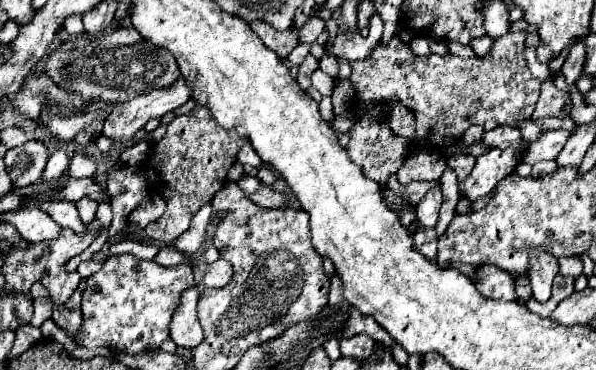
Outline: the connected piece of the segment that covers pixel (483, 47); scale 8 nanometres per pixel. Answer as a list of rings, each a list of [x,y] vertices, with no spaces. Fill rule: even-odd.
[[[482,37],[482,39],[476,39],[476,41],[472,41],[470,45],[472,45],[472,51],[476,51],[476,55],[478,57],[488,57],[490,55],[490,49],[492,49],[492,39],[488,39],[488,37]]]

